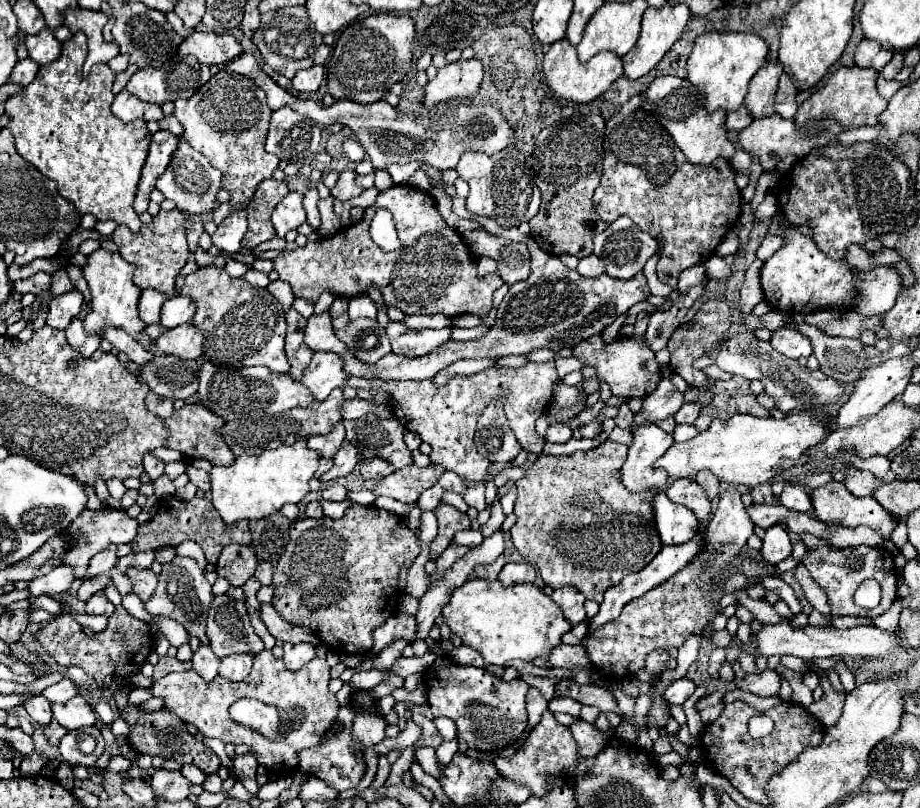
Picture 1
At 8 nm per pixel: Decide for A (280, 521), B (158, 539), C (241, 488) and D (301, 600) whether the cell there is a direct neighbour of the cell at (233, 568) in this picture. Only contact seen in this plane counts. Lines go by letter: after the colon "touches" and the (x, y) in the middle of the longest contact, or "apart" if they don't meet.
A: touches (254, 553)
B: touches (228, 544)
C: apart
D: apart

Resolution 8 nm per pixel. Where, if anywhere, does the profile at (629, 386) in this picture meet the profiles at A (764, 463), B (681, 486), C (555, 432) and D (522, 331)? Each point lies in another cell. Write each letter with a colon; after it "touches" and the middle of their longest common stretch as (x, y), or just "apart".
A: apart
B: apart
C: apart
D: touches (585, 339)

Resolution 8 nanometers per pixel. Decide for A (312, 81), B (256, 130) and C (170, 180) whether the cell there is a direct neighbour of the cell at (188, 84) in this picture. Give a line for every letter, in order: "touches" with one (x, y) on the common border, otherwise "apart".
A: apart
B: touches (191, 95)
C: apart

